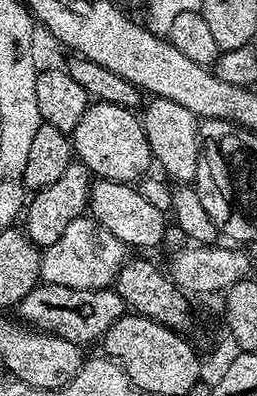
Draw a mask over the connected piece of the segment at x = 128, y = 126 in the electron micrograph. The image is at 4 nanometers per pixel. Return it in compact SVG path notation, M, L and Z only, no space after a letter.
M90 102L83 117L79 117L79 125L75 125L71 133L71 142L74 156L97 179L136 184L148 172L145 170L155 163L144 122L136 110L123 105Z

